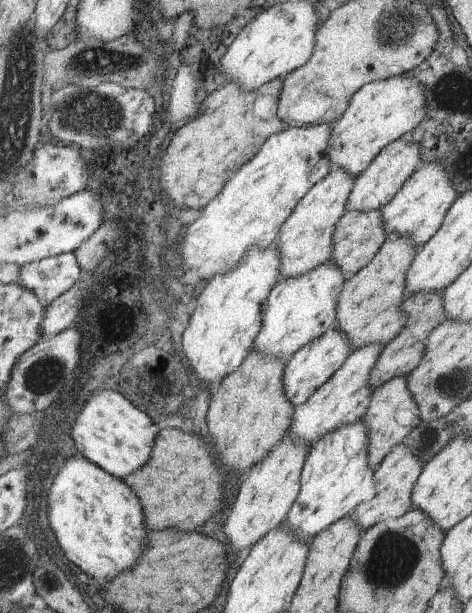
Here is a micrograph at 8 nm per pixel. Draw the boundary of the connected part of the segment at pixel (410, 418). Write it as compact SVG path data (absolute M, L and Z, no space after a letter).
M400 376L377 388L364 420L370 430L370 465L378 468L395 446L406 442L410 432L423 421L418 400L408 385L408 378Z

